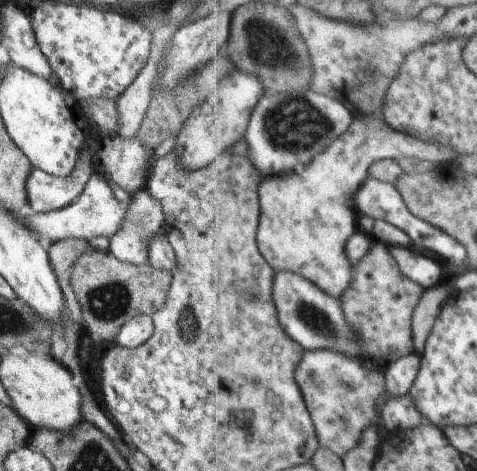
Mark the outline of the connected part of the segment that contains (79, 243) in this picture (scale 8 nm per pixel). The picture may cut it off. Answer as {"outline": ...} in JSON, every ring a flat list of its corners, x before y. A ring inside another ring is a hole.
{"outline":[[67,238,51,242,46,250,46,255,49,266,51,266,55,273,55,278,59,280,61,274,72,267,77,257,89,249,88,241,77,238]]}

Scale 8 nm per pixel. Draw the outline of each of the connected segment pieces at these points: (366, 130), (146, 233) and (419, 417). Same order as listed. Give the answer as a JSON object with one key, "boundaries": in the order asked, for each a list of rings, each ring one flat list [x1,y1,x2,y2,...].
{"boundaries":[[[360,116,354,119,350,129,341,134,325,152,315,156,315,160,309,166,303,166,301,174,291,176,277,176,267,178,261,185,261,226,257,234,257,244,261,248,261,254,265,256,271,268,276,271,291,271,303,275,307,280,315,282,321,290,325,290,329,296,341,299,343,292,353,282,353,270,355,263,347,256,347,242,355,234,358,210,355,210,355,194,359,192,361,184,367,180,371,166,380,160,401,160,404,158,416,158,431,160,431,162,452,162,459,154,455,148,439,144,439,142,423,142,419,138,413,138,407,133,394,130,384,122,382,117]],[[146,187,129,195,129,203,124,205,129,212,121,222,119,230,108,240,108,251,119,262,133,266,148,263,147,240,154,231,162,233,162,215,158,213,161,204,149,196]],[[411,394,389,400,382,408,382,422,388,430,411,430,421,426,427,419,419,412]]]}

